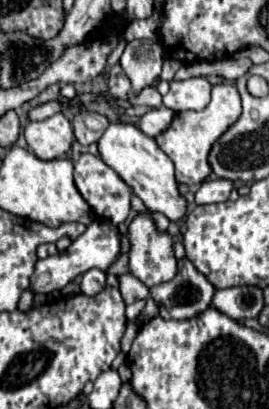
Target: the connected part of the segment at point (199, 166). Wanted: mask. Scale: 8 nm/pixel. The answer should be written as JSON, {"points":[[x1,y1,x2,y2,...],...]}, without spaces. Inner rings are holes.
{"points":[[218,84,212,88,212,100,202,112,174,114,170,128,164,130,160,136,156,136,156,144,174,162,178,184,194,186,194,184,202,184,210,176,212,168,208,162,208,154,210,154,212,146,216,144,216,140,240,118,240,112,242,112,240,96,238,96,234,84]]}

